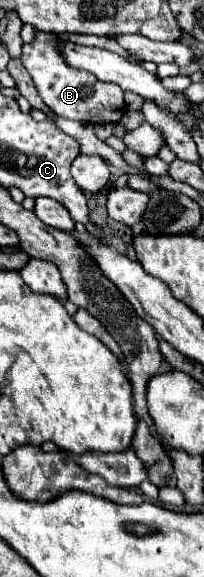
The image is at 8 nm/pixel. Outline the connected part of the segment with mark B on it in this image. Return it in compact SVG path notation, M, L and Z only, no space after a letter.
M36 32L34 40L22 46L22 58L20 58L24 68L34 78L34 84L44 104L60 118L84 124L120 122L126 112L122 88L108 82L100 82L98 78L94 78L94 74L86 74L86 70L70 70L70 66L62 62L62 56L56 52L56 48L48 44L48 38L54 36L48 32Z

